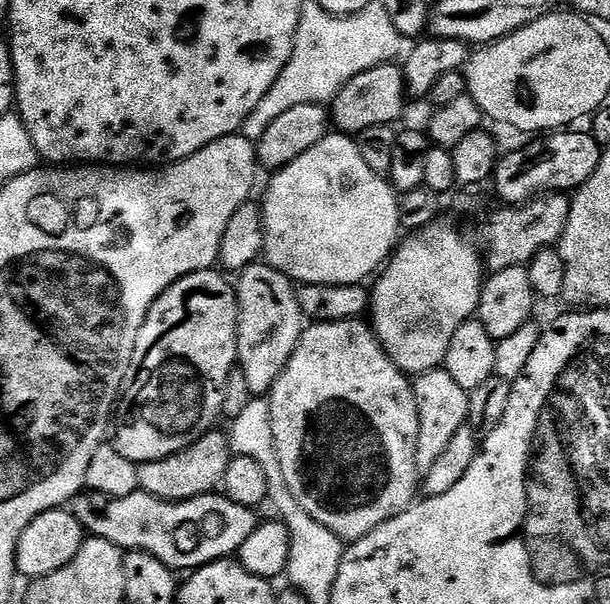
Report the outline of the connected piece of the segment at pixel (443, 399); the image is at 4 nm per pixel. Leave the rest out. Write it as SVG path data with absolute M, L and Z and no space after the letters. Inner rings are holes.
M444 367L418 373L412 378L415 409L419 411L419 443L415 443L415 467L418 474L431 471L431 466L447 451L459 427L469 424L470 390L459 387Z

